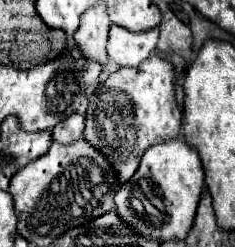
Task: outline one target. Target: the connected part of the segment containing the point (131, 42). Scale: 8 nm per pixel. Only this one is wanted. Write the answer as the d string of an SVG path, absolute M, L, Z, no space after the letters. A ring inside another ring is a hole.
M111 27L109 29L109 41L107 41L107 55L119 65L119 67L137 67L141 61L145 61L151 51L157 45L159 31L143 31L143 33L131 33L123 31L123 27Z

